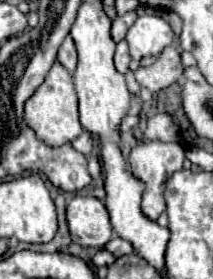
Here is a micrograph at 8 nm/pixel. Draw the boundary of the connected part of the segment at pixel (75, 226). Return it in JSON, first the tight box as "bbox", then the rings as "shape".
{"bbox":[66,196,112,248],"shape":[[[74,196],[66,206],[66,218],[74,244],[100,248],[112,238],[112,226],[106,208],[94,196]]]}

